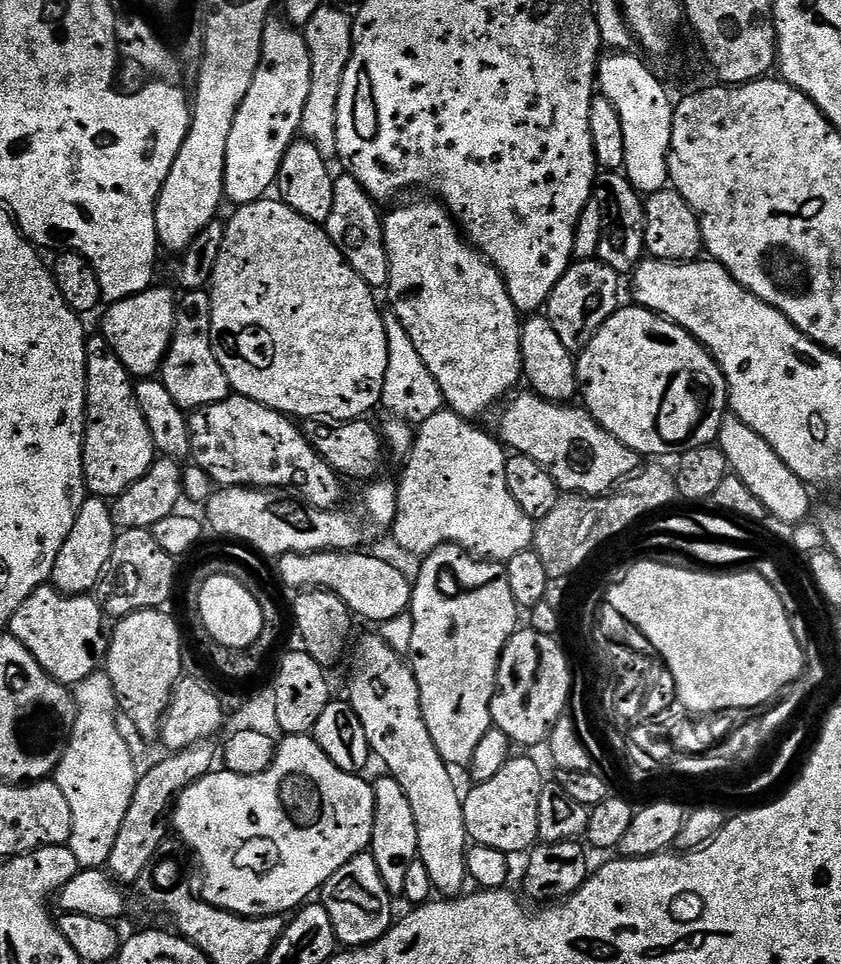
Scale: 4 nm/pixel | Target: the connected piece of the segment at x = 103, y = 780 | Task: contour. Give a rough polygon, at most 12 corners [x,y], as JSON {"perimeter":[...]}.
{"perimeter":[[107,671],[75,685],[54,779],[103,869],[138,779]]}

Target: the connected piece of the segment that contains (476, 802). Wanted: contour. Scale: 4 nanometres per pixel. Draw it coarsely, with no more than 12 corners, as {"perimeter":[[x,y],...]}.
{"perimeter":[[516,754],[463,797],[469,841],[509,854],[540,840],[546,777]]}

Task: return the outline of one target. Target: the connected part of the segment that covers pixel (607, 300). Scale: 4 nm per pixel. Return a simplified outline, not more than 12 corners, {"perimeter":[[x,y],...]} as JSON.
{"perimeter":[[569,264],[546,305],[568,352],[583,352],[621,303],[621,273]]}

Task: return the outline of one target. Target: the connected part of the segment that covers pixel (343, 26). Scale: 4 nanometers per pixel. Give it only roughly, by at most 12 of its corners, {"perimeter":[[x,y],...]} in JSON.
{"perimeter":[[325,6],[303,25],[310,95],[303,139],[332,162],[353,17]]}

